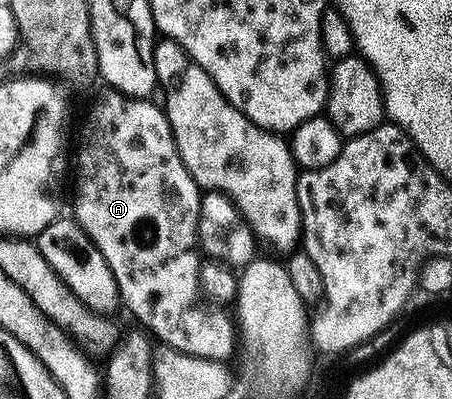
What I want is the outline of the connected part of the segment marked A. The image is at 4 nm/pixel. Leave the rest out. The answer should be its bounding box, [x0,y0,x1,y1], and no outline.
[73,89,228,359]

